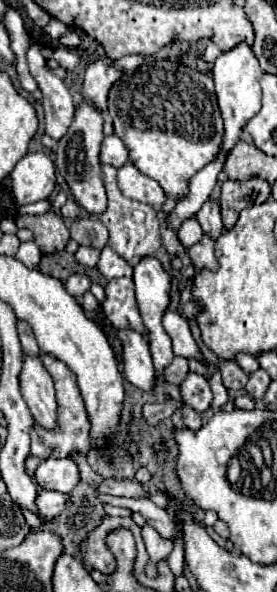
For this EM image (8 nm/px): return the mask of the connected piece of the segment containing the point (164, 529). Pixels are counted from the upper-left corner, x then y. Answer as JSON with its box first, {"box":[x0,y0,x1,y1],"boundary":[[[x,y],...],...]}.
{"box":[99,494,175,538],"boundary":[[[99,494],[99,500],[111,506],[123,506],[133,512],[139,512],[145,518],[145,522],[151,528],[155,528],[163,538],[175,536],[175,526],[173,526],[171,516],[163,508],[153,504],[149,498],[119,498],[119,496],[109,496],[109,494]]]}

